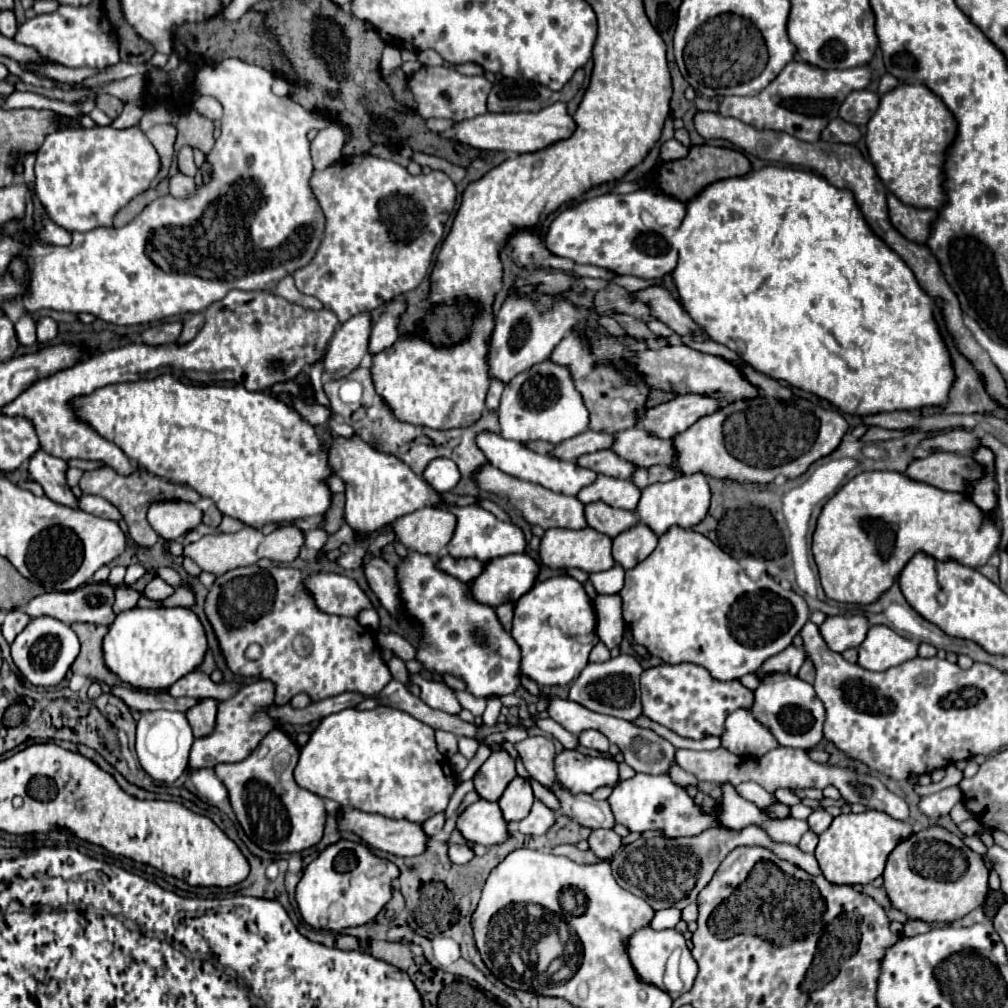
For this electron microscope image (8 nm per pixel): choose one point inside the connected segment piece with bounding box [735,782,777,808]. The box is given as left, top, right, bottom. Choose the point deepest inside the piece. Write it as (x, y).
(752, 791)

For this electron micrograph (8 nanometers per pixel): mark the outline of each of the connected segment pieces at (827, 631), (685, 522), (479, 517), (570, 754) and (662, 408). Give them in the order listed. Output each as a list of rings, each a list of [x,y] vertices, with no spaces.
[[[829,616],[819,626],[819,632],[827,646],[833,652],[843,652],[847,648],[857,648],[869,630],[869,622],[865,616]]]
[[[691,474],[691,476],[679,476],[669,482],[655,482],[647,486],[641,494],[639,506],[637,506],[637,516],[643,524],[647,524],[657,536],[665,534],[669,526],[681,526],[681,528],[693,528],[699,524],[707,510],[709,510],[709,484],[703,474]]]
[[[439,503],[436,504],[435,507],[446,507],[447,511],[457,516],[455,534],[453,534],[451,542],[447,544],[447,552],[449,552],[453,558],[475,558],[475,560],[487,562],[487,560],[497,558],[497,556],[517,554],[517,552],[523,552],[523,550],[525,550],[525,544],[527,544],[527,542],[525,542],[523,532],[521,532],[517,526],[509,524],[509,522],[497,520],[491,512],[483,510],[481,506],[471,504],[471,506],[458,507]]]
[[[563,750],[555,756],[555,782],[569,794],[593,794],[601,786],[619,782],[617,762],[585,756],[577,750]]]
[[[701,394],[675,396],[653,408],[643,408],[639,414],[639,424],[653,436],[669,440],[675,434],[687,430],[701,416],[711,414],[717,408],[717,400]]]

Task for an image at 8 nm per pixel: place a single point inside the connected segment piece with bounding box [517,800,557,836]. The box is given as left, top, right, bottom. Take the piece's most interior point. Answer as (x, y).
(540, 819)

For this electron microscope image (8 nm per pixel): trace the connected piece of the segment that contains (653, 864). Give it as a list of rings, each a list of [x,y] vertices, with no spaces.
[[[747,826],[741,832],[735,830],[707,830],[707,834],[699,834],[695,838],[675,838],[675,840],[663,840],[663,836],[657,836],[655,832],[647,832],[641,838],[637,838],[633,844],[627,844],[621,848],[615,858],[611,860],[611,870],[615,880],[629,890],[631,894],[643,898],[647,904],[651,904],[653,910],[675,906],[683,910],[687,904],[697,900],[697,894],[711,882],[713,874],[717,872],[723,858],[737,846],[765,846],[779,854],[779,858],[793,862],[795,866],[803,868],[809,874],[819,874],[819,864],[813,854],[803,854],[797,846],[789,844],[775,844],[769,840],[769,836],[757,828]]]

